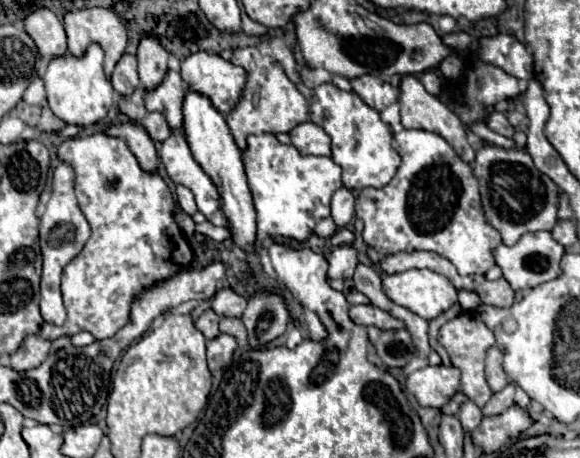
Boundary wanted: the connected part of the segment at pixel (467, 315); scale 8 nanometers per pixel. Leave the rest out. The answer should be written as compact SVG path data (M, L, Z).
M461 312L457 318L441 326L439 342L447 350L453 366L461 368L461 392L479 408L483 408L493 396L493 390L487 386L485 380L485 352L495 344L493 332L485 326L485 322L479 318L477 312Z

